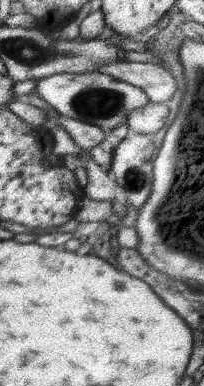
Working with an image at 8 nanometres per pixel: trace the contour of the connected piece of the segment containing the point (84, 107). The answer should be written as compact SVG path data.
M97 70L83 73L59 73L41 78L36 84L35 93L51 104L61 115L67 115L69 118L99 128L109 128L109 130L117 128L119 124L125 124L133 110L143 108L150 102L147 93L139 86L119 81Z

